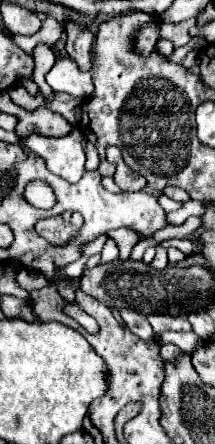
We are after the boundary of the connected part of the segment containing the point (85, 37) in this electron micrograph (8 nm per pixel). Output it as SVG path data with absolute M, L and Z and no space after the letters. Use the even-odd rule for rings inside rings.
M66 22L66 52L82 72L92 68L92 40L94 36L90 32L78 28L74 22Z

